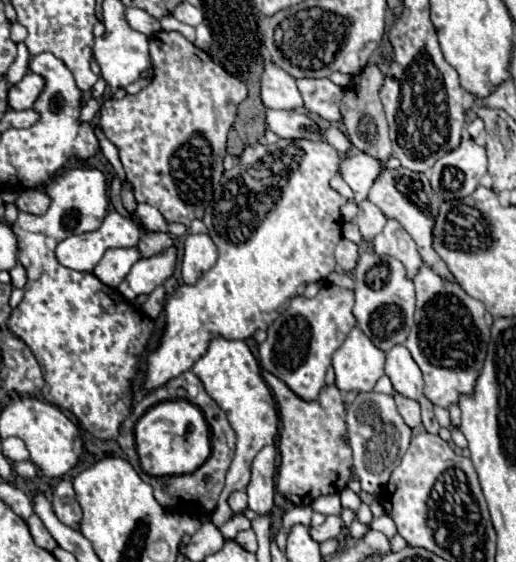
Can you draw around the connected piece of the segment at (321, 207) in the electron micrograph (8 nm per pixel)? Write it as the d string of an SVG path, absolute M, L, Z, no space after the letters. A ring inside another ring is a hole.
M279 140L275 144L253 144L253 146L245 146L243 148L243 152L237 158L237 164L229 172L223 172L221 182L219 182L221 188L215 192L213 202L205 210L205 218L203 218L205 226L209 228L211 240L217 244L219 260L217 260L217 264L209 272L205 272L201 276L201 280L195 286L185 286L183 284L167 300L167 304L165 304L167 328L163 332L163 338L161 338L159 348L147 356L147 382L145 382L147 390L161 388L171 378L179 376L181 372L191 370L193 362L197 362L205 354L205 348L209 348L209 340L213 340L213 336L225 336L227 340L247 340L247 338L251 338L255 334L255 330L259 330L259 328L261 330L267 330L269 324L273 324L273 320L289 306L289 302L295 296L301 296L303 294L303 290L305 290L307 284L317 282L321 278L327 278L331 274L331 270L335 270L335 256L333 256L333 252L335 252L335 246L341 240L341 216L339 216L339 208L341 208L341 204L347 202L341 194L337 194L329 186L329 180L337 174L337 164L339 164L339 154L325 140L315 140L315 142L313 140Z

